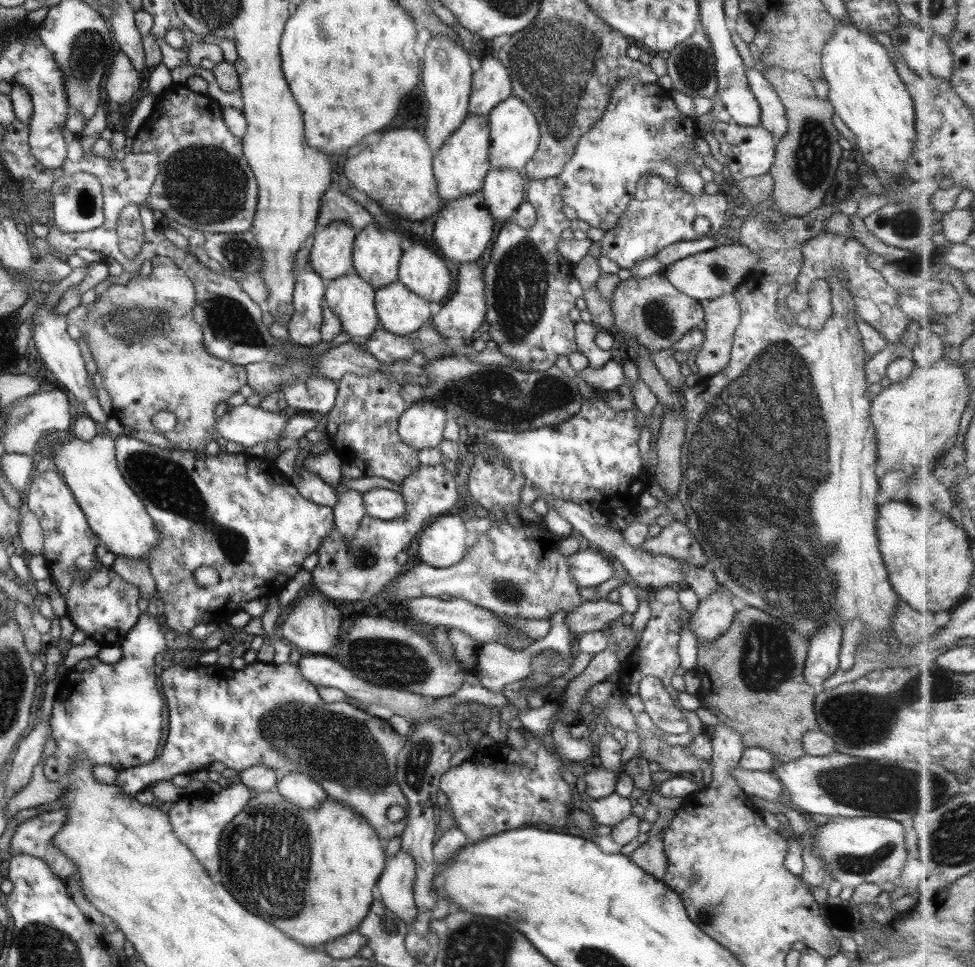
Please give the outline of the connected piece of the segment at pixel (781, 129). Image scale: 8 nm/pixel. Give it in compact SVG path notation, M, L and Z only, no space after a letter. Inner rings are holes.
M744 66L749 91L754 95L760 111L760 126L779 142L787 131L787 120L781 102L761 72Z

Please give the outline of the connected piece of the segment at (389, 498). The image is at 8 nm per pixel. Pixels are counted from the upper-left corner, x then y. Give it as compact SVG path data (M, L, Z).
M373 488L362 492L363 508L366 515L379 520L397 519L405 513L403 496L393 490Z

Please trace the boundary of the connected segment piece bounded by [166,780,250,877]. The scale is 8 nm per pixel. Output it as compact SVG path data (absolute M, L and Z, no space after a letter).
M232 780L228 787L221 789L221 792L207 793L205 802L201 802L201 798L191 798L191 800L179 800L173 808L166 807L171 831L175 833L179 842L195 855L195 859L210 877L219 873L219 849L217 849L219 834L223 826L247 804L249 798L249 789L240 782Z

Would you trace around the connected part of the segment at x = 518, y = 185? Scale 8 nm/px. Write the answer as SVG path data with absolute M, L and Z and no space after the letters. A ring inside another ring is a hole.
M489 168L480 188L488 214L495 223L510 226L517 207L524 201L520 172L509 168Z

